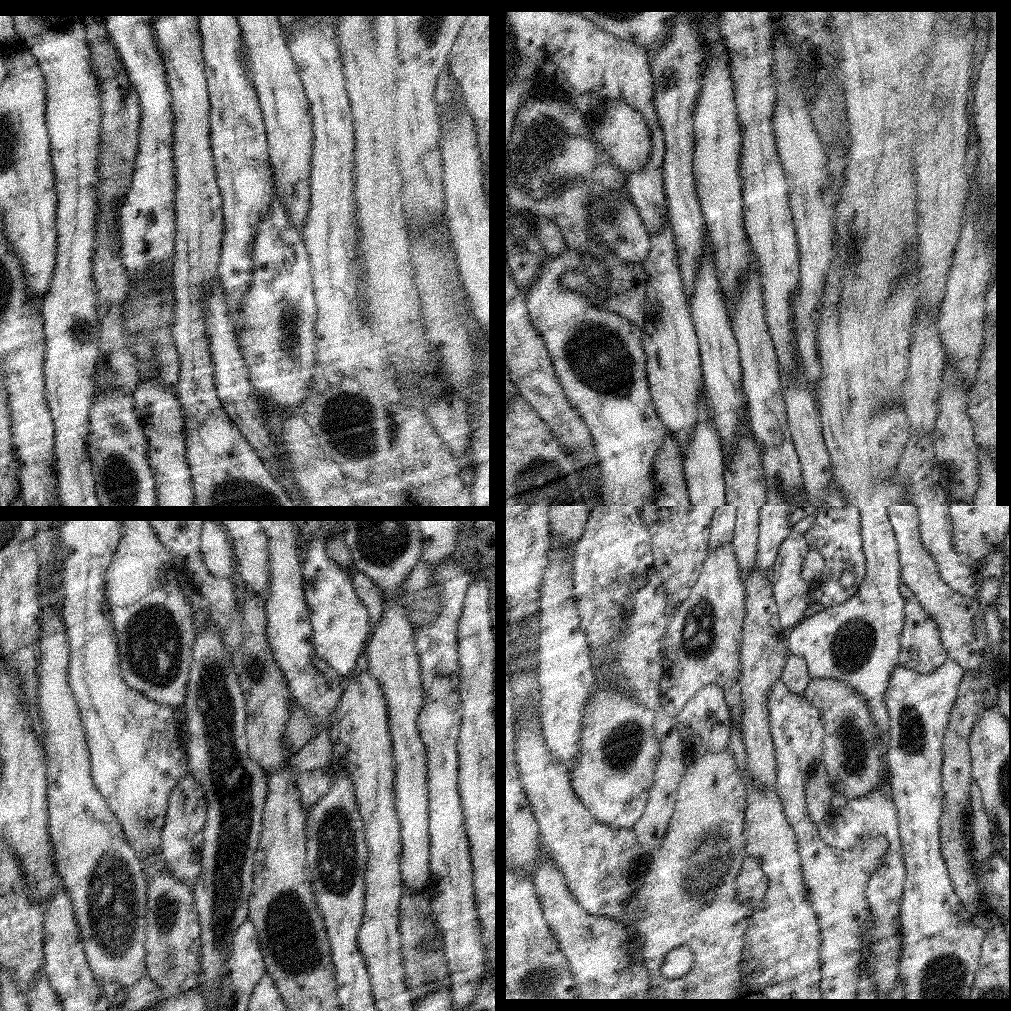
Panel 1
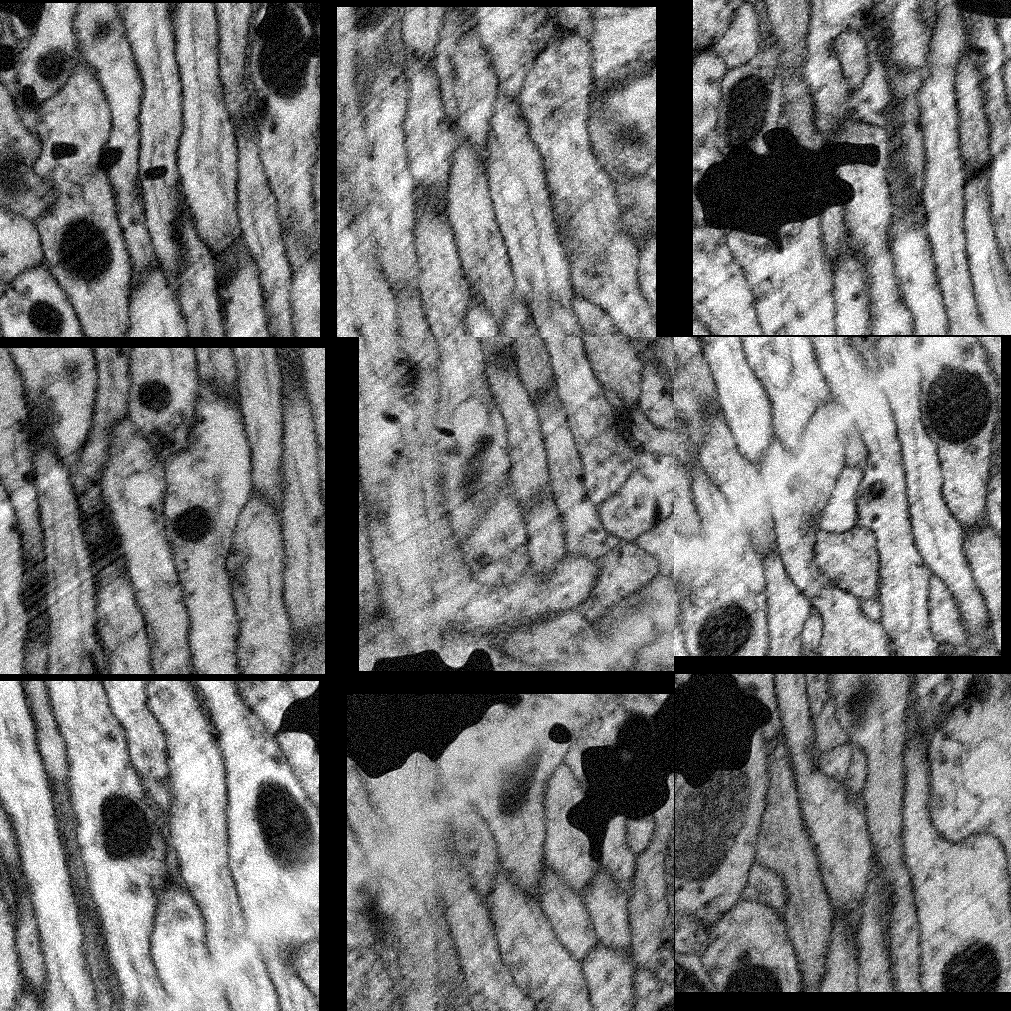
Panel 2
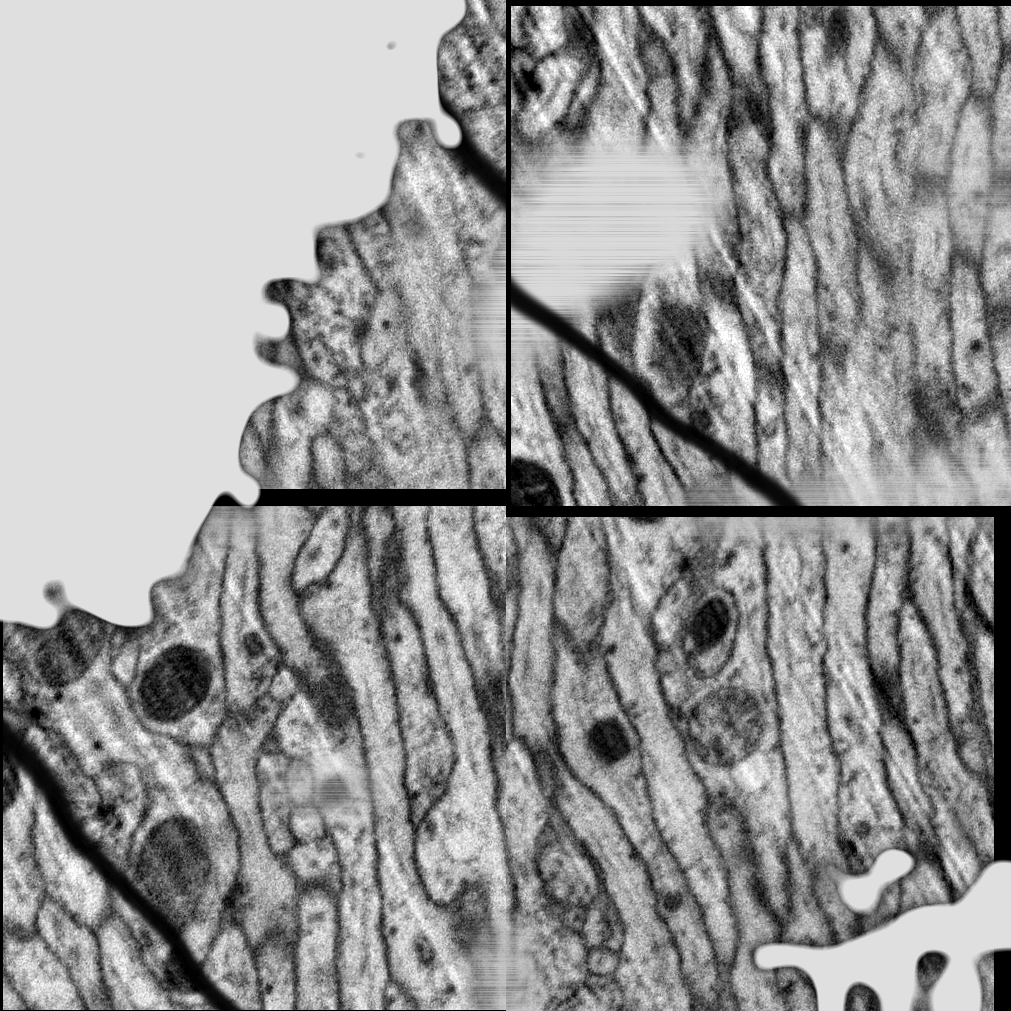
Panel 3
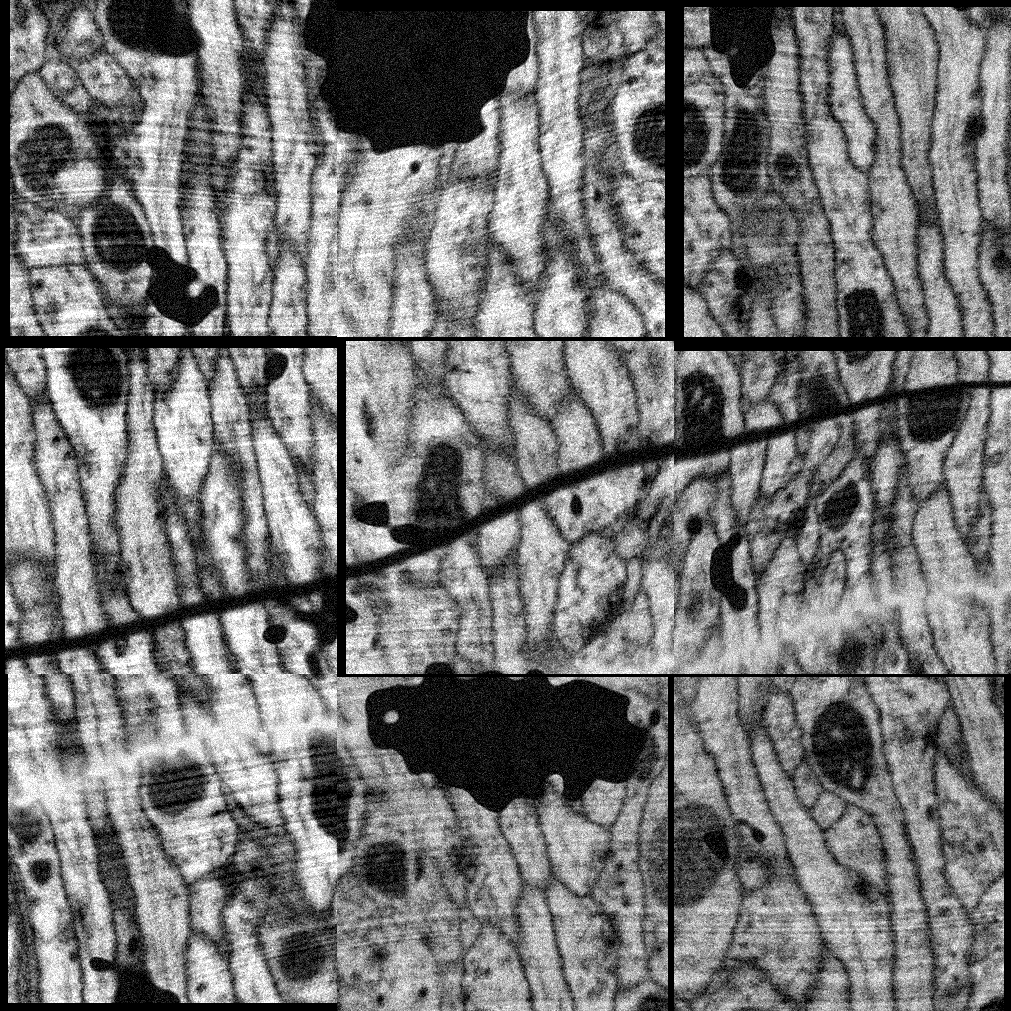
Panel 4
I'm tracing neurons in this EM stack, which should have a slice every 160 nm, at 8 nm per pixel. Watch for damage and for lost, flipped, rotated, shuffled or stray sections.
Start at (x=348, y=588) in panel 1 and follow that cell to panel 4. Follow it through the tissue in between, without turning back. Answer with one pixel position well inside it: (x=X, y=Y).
(x=847, y=109)

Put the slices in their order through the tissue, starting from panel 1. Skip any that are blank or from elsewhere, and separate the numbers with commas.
1, 4, 2, 3

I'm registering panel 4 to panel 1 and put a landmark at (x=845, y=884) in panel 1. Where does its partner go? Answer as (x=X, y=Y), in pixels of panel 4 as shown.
(x=846, y=892)

